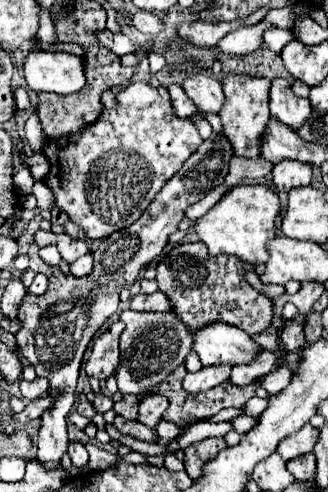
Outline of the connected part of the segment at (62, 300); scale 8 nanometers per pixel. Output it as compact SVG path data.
M213 134L211 140L203 142L199 150L183 164L183 168L163 186L163 192L151 202L151 208L143 212L143 216L131 224L131 228L123 228L123 232L113 232L105 238L95 250L95 266L87 276L71 276L61 270L53 270L49 278L49 290L43 296L25 294L23 304L19 308L17 318L23 322L23 328L15 334L19 352L23 358L33 364L37 376L49 380L49 396L55 396L55 404L51 410L41 416L41 430L37 442L37 460L47 468L53 468L63 452L69 446L67 438L67 414L75 402L75 384L79 378L79 366L87 344L93 334L101 328L101 324L117 312L119 292L135 284L143 266L151 264L161 250L167 246L169 236L179 228L179 222L185 218L185 210L199 202L213 188L223 184L229 158L233 148L223 134Z

